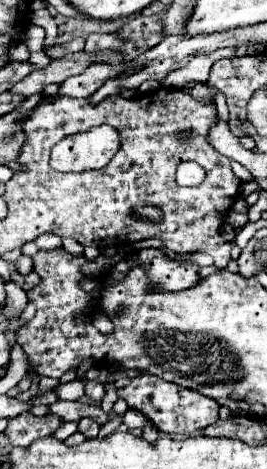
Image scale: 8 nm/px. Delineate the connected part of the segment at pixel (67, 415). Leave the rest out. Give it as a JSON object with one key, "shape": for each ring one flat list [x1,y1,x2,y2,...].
{"shape":[[56,401,48,405,48,415,58,415,64,421,80,421,84,417,100,417,104,415,104,421,108,421,108,415,94,403,80,403,80,401]]}

